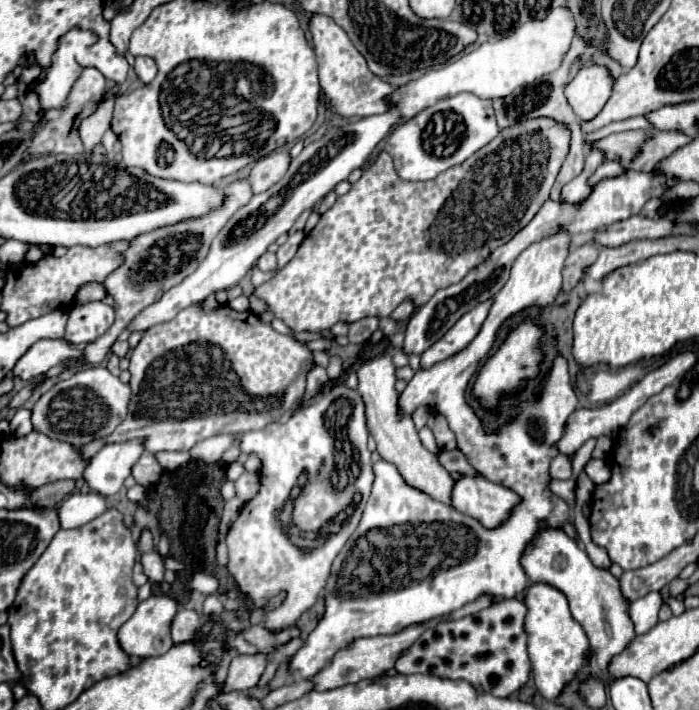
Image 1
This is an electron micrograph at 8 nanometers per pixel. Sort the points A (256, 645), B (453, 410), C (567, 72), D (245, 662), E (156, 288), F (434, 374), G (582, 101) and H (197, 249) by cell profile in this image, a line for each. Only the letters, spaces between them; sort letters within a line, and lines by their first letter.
A
B F
C
D
E H
G

